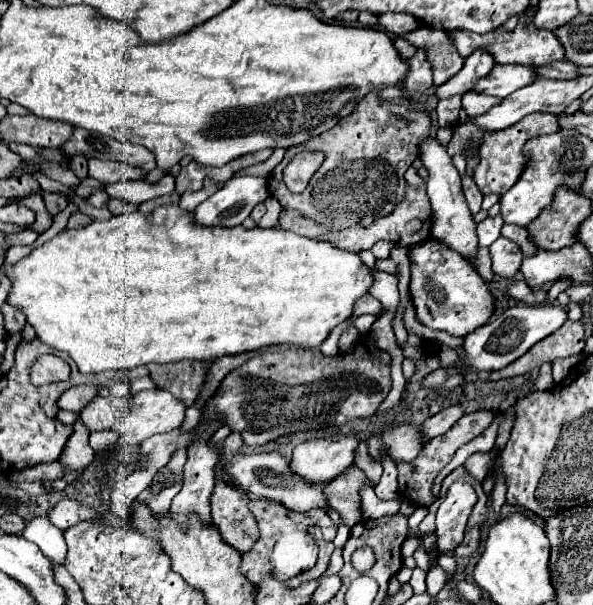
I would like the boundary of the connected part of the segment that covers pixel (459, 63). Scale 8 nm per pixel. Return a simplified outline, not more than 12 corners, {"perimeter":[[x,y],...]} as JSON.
{"perimeter":[[429,26],[405,34],[405,40],[425,48],[443,84],[463,68],[447,32]]}

